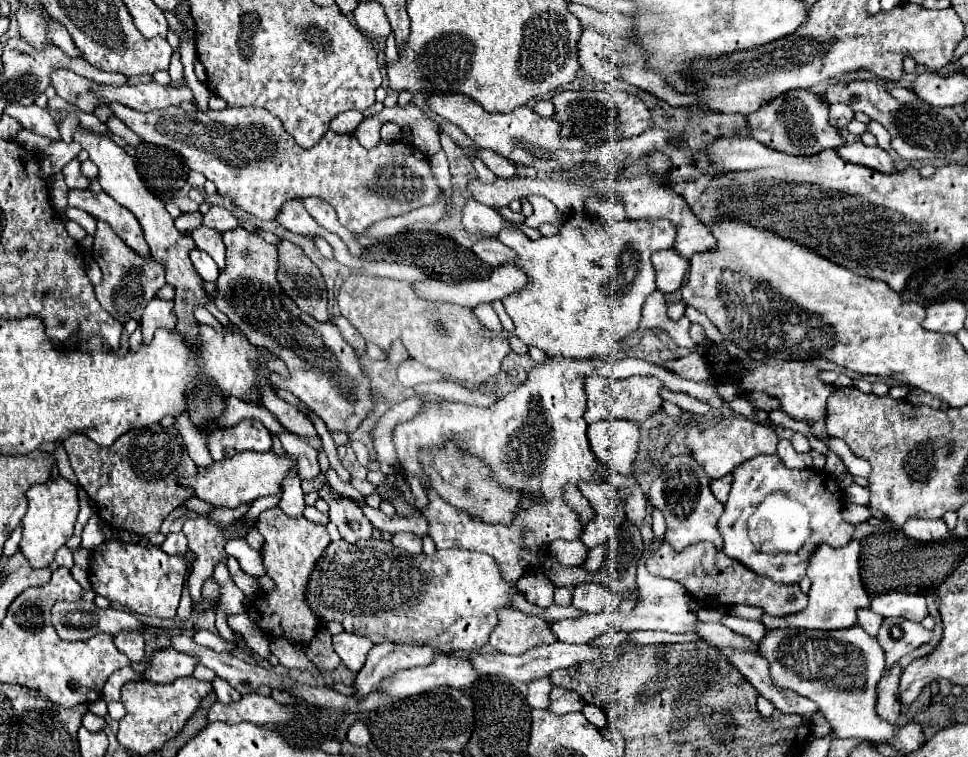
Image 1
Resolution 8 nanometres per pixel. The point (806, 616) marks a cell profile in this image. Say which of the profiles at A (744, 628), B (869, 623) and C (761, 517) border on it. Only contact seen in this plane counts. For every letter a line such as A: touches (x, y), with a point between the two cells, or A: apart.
A: touches (764, 625)
B: touches (858, 614)
C: touches (829, 546)

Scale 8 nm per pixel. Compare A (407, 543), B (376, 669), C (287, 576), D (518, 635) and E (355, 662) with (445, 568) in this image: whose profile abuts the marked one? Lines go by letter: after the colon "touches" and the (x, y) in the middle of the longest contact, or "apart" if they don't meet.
A: touches (404, 550)
B: touches (411, 644)
C: touches (307, 583)
D: touches (497, 622)
E: touches (360, 635)

